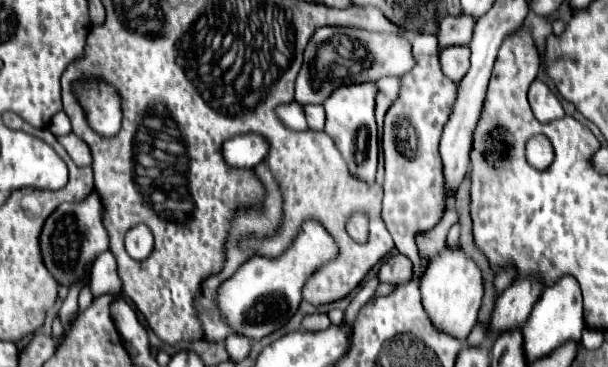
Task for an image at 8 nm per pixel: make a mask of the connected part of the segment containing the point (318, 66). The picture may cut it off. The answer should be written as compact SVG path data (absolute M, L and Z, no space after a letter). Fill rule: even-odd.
M320 27L306 45L304 63L296 77L296 103L324 103L324 99L338 87L362 81L378 81L382 77L402 77L414 67L408 41L392 33L372 33L354 27Z

